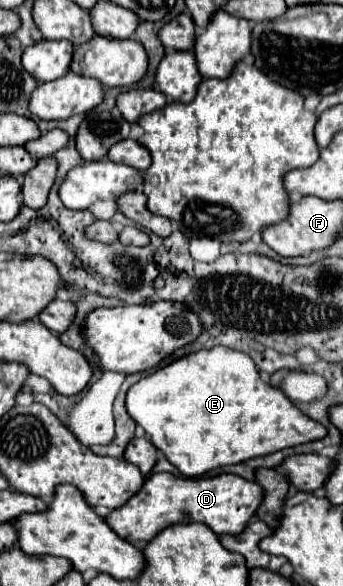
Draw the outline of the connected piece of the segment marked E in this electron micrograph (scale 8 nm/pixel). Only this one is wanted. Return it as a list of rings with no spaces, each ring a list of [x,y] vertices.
[[[225,346],[187,354],[141,378],[127,392],[127,412],[145,430],[151,444],[161,450],[167,460],[185,476],[201,476],[211,468],[239,464],[255,456],[265,456],[283,448],[323,438],[327,434],[319,422],[297,410],[281,390],[263,382],[247,354],[229,350]]]

